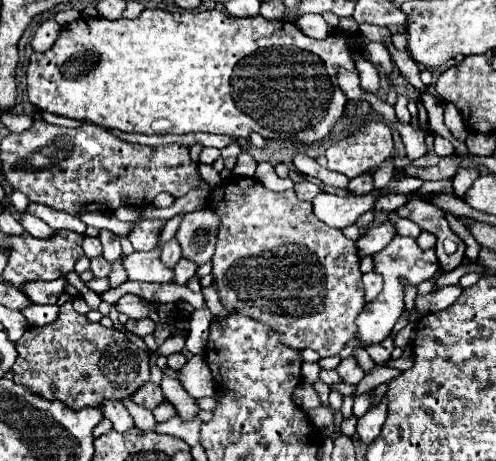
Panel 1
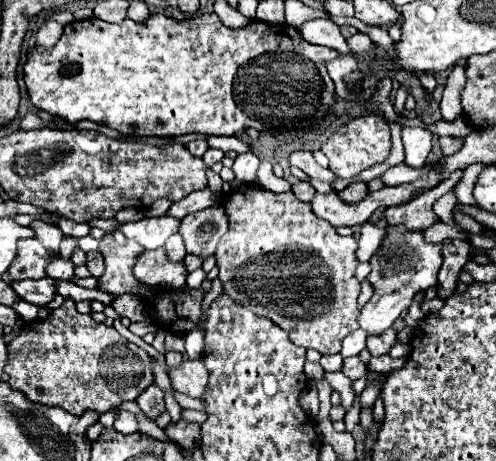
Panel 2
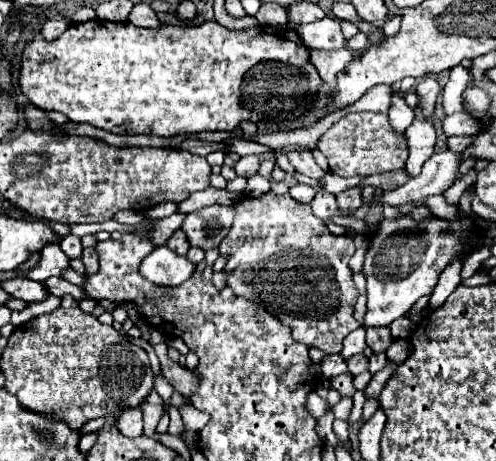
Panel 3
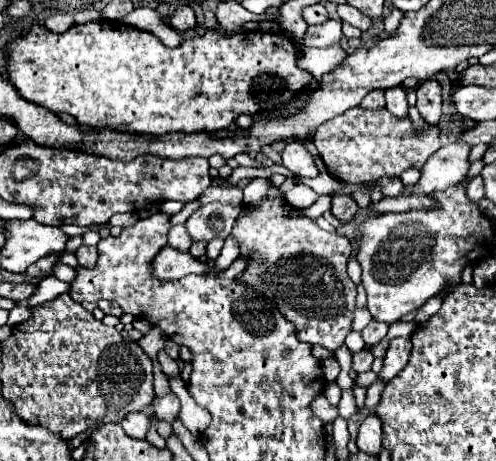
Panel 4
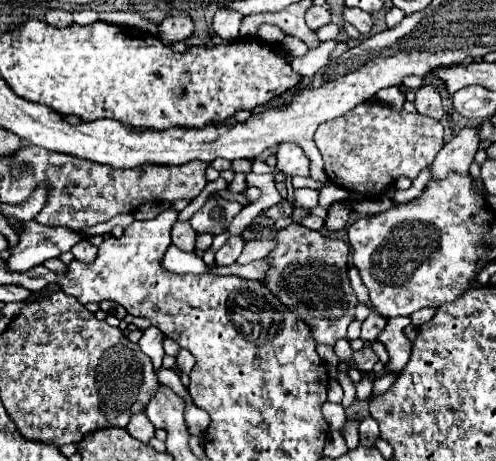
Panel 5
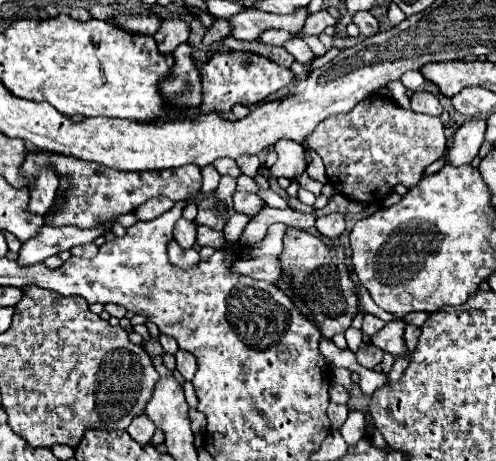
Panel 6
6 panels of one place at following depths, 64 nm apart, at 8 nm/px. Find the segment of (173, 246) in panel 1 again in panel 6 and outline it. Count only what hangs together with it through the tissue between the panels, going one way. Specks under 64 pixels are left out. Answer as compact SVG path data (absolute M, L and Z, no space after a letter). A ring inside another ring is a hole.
M180 218L174 224L174 240L182 248L192 248L194 242L196 242L196 224L190 222L190 220L186 220L186 218Z

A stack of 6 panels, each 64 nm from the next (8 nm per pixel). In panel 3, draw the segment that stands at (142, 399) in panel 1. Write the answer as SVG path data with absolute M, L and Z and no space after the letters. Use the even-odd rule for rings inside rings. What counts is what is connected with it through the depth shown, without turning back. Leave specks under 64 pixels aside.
M152 390L146 398L146 402L140 406L140 410L144 412L144 434L156 442L160 442L158 434L156 434L156 426L158 426L158 420L160 416L164 414L164 408L162 408L162 398Z

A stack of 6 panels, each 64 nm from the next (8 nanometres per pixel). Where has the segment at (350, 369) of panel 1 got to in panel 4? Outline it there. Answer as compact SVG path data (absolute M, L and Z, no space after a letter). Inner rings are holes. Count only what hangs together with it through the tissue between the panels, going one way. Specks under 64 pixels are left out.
M364 348L364 350L360 350L360 352L356 352L356 354L354 354L352 368L354 368L356 372L366 372L366 370L370 370L372 362L374 362L374 356L372 356L372 352Z

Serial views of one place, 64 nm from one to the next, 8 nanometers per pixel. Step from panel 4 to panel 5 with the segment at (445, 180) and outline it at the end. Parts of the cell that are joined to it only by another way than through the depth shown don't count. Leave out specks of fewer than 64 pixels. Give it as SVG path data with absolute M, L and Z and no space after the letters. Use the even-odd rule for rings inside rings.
M480 126L462 128L450 142L444 144L444 148L438 152L436 160L430 166L434 180L442 180L450 170L468 172L480 144L478 130Z

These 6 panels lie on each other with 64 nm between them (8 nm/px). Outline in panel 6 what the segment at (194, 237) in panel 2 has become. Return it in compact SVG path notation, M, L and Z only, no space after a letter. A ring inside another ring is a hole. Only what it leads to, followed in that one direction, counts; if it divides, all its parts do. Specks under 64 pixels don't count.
M220 176L220 184L208 198L198 202L198 224L222 230L228 218L234 216L232 194L236 192L236 180L230 176Z

